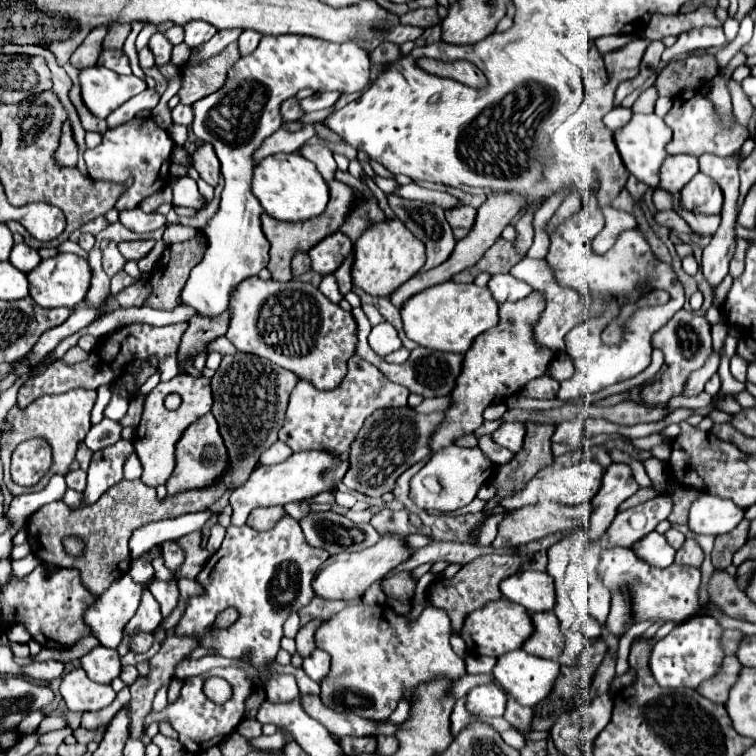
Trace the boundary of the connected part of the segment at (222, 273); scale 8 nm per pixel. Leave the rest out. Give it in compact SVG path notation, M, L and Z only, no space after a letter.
M264 35L250 55L240 57L234 63L230 79L226 79L222 89L192 105L194 119L190 131L214 147L226 185L216 215L202 227L202 233L208 237L208 251L204 253L202 263L192 269L190 279L182 289L180 303L194 307L202 317L214 317L228 309L230 295L244 279L258 275L268 265L268 239L260 227L264 209L258 205L258 199L252 197L250 189L254 173L250 153L254 153L270 133L282 127L280 103L294 97L300 89L316 87L316 93L338 91L348 95L366 89L368 83L368 51L354 43L338 45L312 37Z

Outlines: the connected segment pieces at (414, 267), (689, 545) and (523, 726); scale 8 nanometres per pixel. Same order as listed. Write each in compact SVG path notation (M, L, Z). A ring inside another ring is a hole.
M386 219L372 223L354 243L354 263L352 263L352 283L362 287L370 295L390 295L404 281L414 277L424 265L424 245L402 225L402 221Z
M686 539L684 545L676 551L675 555L675 563L690 565L690 567L700 567L702 559L704 559L704 553L694 539Z
M506 693L506 713L504 713L504 719L510 725L514 725L518 731L526 733L528 725L532 723L532 715L534 715L534 711L530 707L520 705L510 693Z

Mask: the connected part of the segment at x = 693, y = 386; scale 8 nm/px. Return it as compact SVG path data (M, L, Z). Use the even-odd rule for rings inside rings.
M712 353L712 357L706 361L706 365L704 365L702 369L694 371L694 373L688 377L684 395L696 395L696 393L704 391L704 383L718 371L718 365L720 365L720 359L718 359L716 353Z

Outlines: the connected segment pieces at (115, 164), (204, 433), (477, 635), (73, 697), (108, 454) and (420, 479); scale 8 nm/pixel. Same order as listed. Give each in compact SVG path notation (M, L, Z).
M134 117L132 121L116 129L108 129L102 135L102 143L98 147L84 151L86 171L94 181L110 181L120 185L130 183L114 207L118 211L136 209L146 197L150 197L168 183L168 173L164 173L164 169L170 169L172 147L174 141L170 139L170 135L156 127L152 119Z
M208 412L198 421L194 421L194 425L190 425L190 429L186 429L182 433L182 437L176 445L176 467L174 467L174 473L170 475L170 479L166 481L168 495L182 493L188 489L206 487L206 485L214 483L226 471L226 467L228 467L226 447L224 447L220 433L218 433L218 423L216 423L214 415Z
M498 599L498 601L490 601L484 607L472 611L462 625L460 631L464 643L466 643L466 651L472 655L490 655L490 657L500 657L508 651L520 649L522 641L526 641L526 637L530 637L530 613L526 611L526 607L512 603L508 599Z
M70 669L64 673L60 683L60 695L64 697L70 711L100 711L110 705L116 697L110 685L88 679L84 669Z
M120 439L114 445L104 447L102 451L96 451L92 455L88 467L88 487L83 492L84 501L81 508L96 503L106 489L116 485L124 477L122 465L132 449L134 449L132 441Z
M448 445L438 451L438 463L432 463L432 473L416 473L410 479L410 499L424 511L456 511L460 507L466 507L476 497L478 489L488 483L492 471L494 465L480 451L480 447Z

